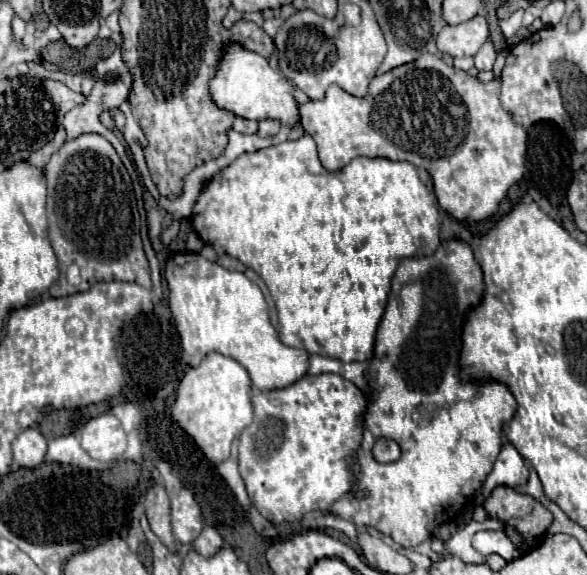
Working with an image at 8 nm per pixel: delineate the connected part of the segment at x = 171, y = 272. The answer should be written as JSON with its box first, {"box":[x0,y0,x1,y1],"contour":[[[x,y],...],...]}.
{"box":[164,253,308,391],"contour":[[[178,253],[166,261],[164,277],[170,291],[170,311],[182,339],[182,357],[190,367],[196,367],[204,355],[218,351],[240,361],[260,391],[288,387],[306,375],[308,353],[280,343],[270,325],[262,291],[244,273],[228,271],[198,253]]]}

